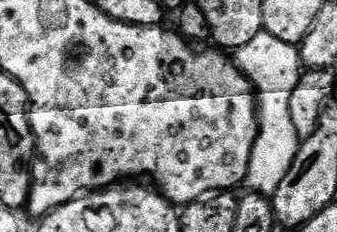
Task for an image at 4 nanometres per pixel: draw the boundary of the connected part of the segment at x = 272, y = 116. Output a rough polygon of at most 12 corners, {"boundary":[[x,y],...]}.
{"boundary":[[260,32],[234,59],[252,80],[260,134],[246,185],[271,195],[302,139],[290,97],[300,50]]}

